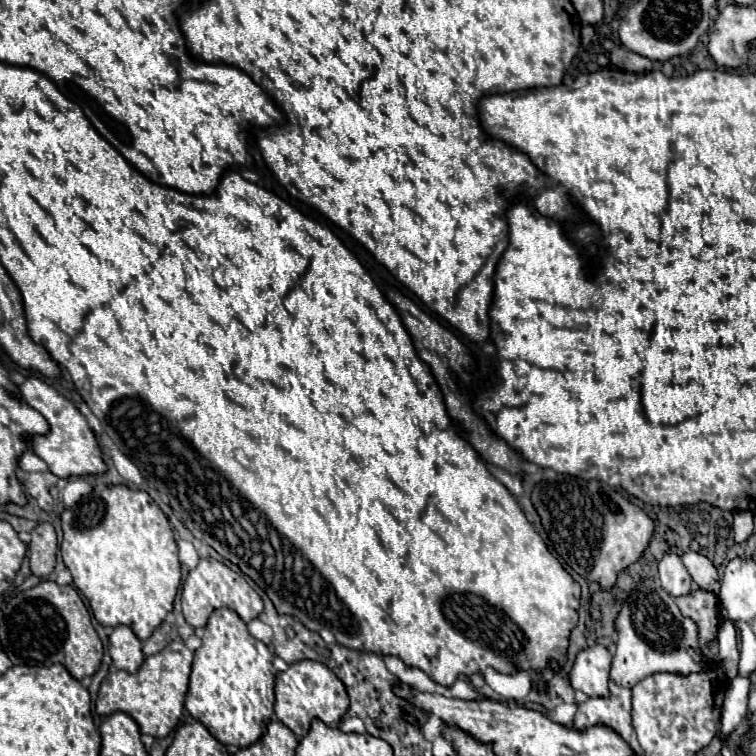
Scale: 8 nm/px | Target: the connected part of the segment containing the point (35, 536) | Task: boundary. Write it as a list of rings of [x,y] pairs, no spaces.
[[[47,522],[37,524],[37,528],[31,532],[31,544],[29,544],[29,562],[33,576],[45,578],[55,568],[55,554],[57,554],[57,534],[55,528]]]

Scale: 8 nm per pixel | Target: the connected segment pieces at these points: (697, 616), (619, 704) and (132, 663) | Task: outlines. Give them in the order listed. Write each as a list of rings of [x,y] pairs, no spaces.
[[[697,590],[687,594],[687,598],[675,598],[683,616],[689,616],[699,626],[699,642],[705,648],[715,636],[719,628],[719,600],[715,594]]]
[[[609,682],[609,690],[609,698],[589,698],[587,702],[579,704],[575,714],[575,728],[585,732],[587,728],[603,724],[613,728],[625,742],[631,742],[631,690],[615,686],[615,682]]]
[[[117,626],[113,630],[113,634],[109,636],[109,654],[115,668],[127,670],[129,674],[135,674],[135,670],[139,670],[145,660],[141,640],[133,634],[129,626]]]

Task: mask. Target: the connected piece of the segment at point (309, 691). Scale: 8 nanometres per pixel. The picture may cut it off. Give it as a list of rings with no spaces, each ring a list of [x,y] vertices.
[[[313,660],[295,662],[285,672],[277,674],[275,696],[275,716],[297,736],[297,740],[307,736],[313,718],[323,720],[327,726],[337,726],[349,710],[349,696],[343,682],[325,664]]]

